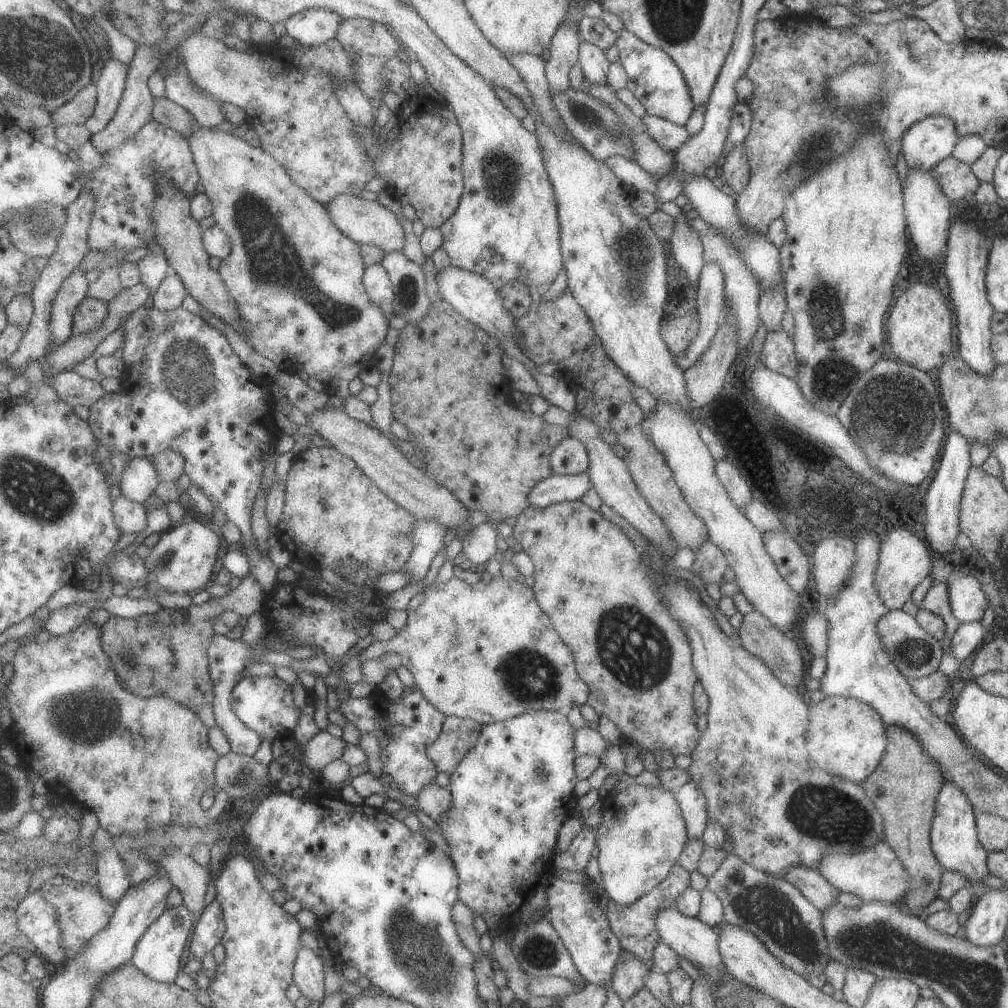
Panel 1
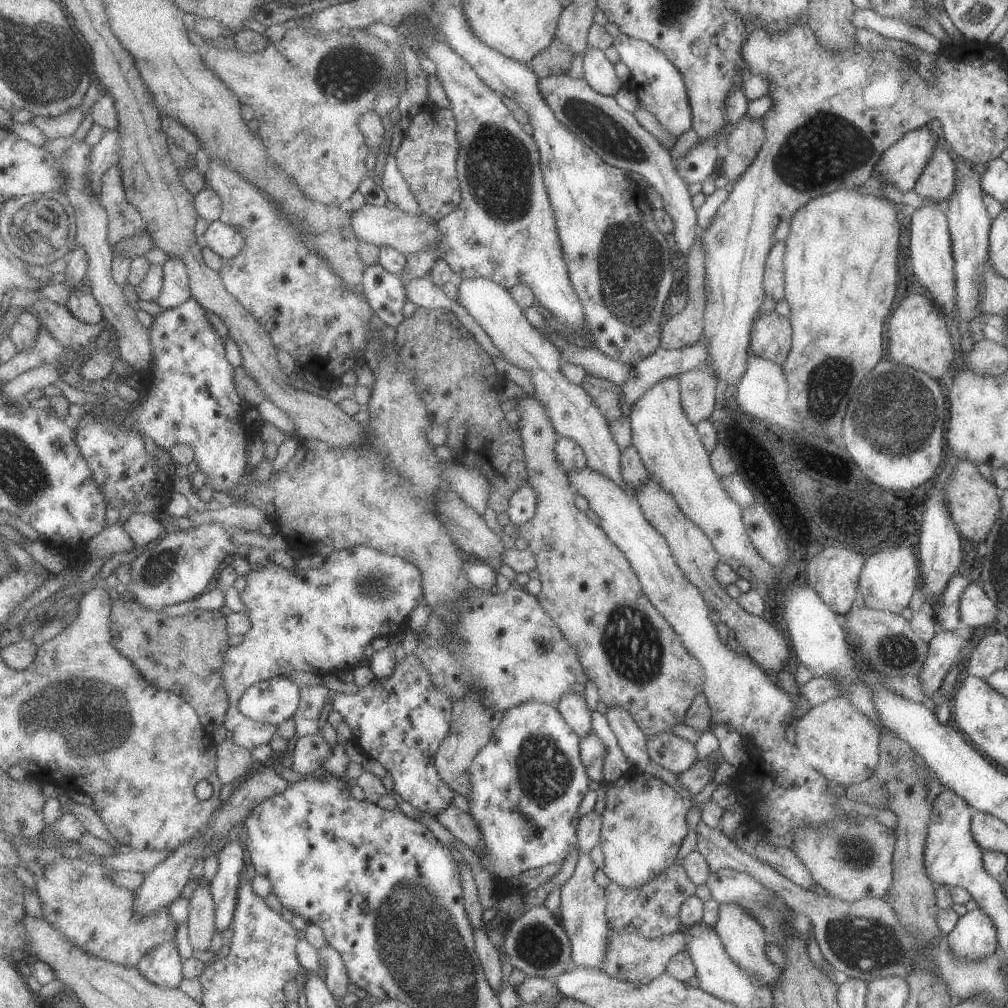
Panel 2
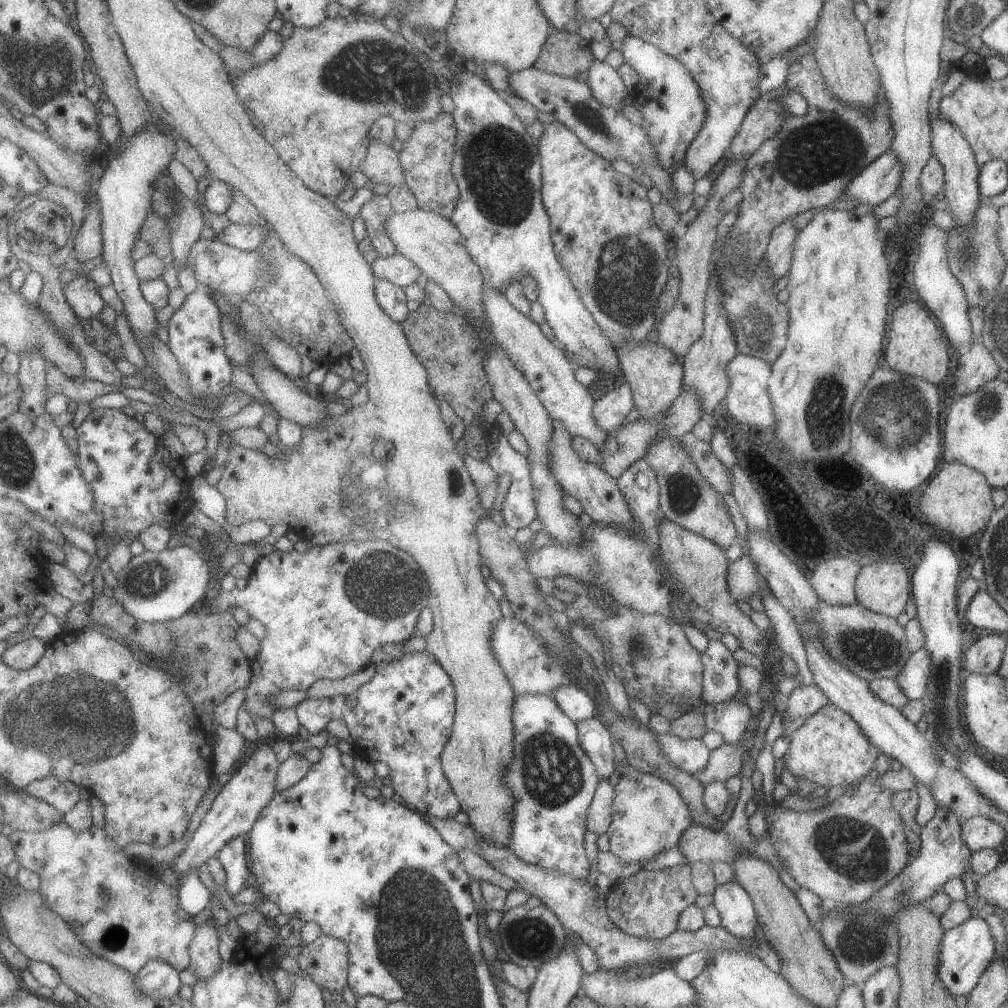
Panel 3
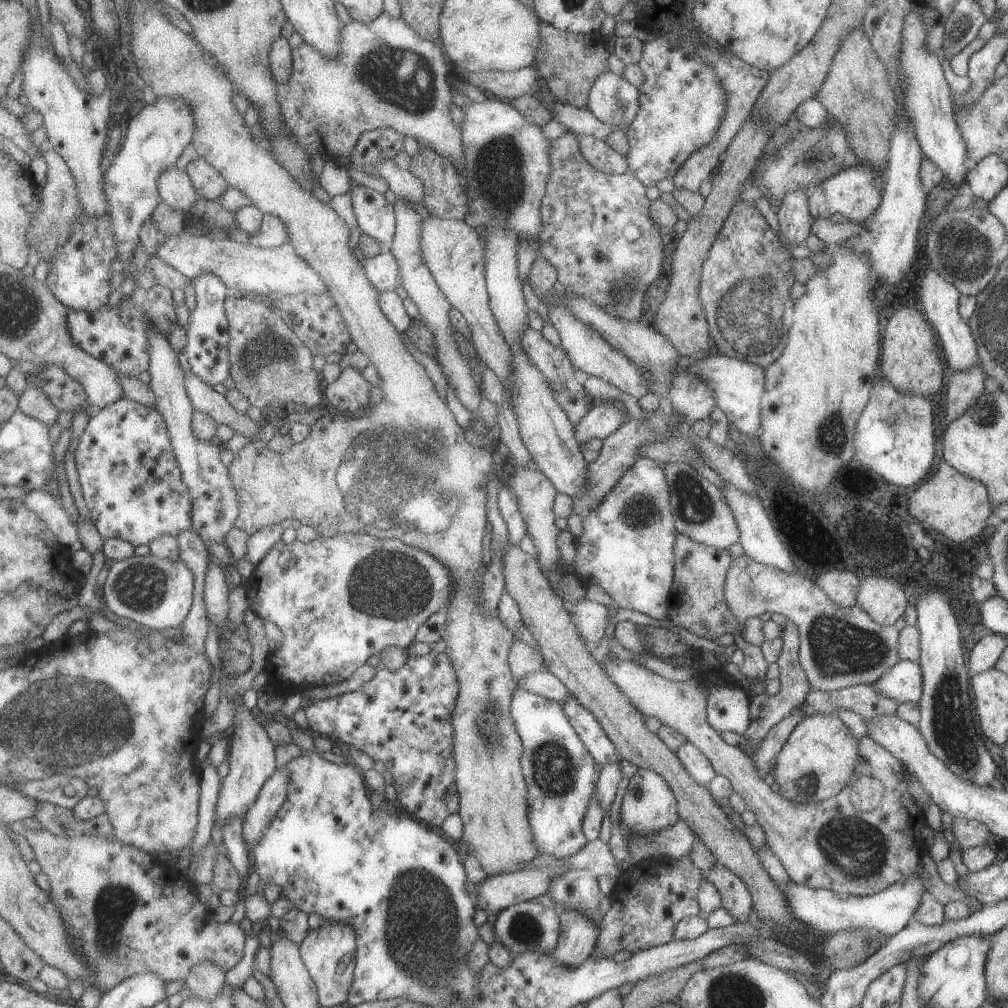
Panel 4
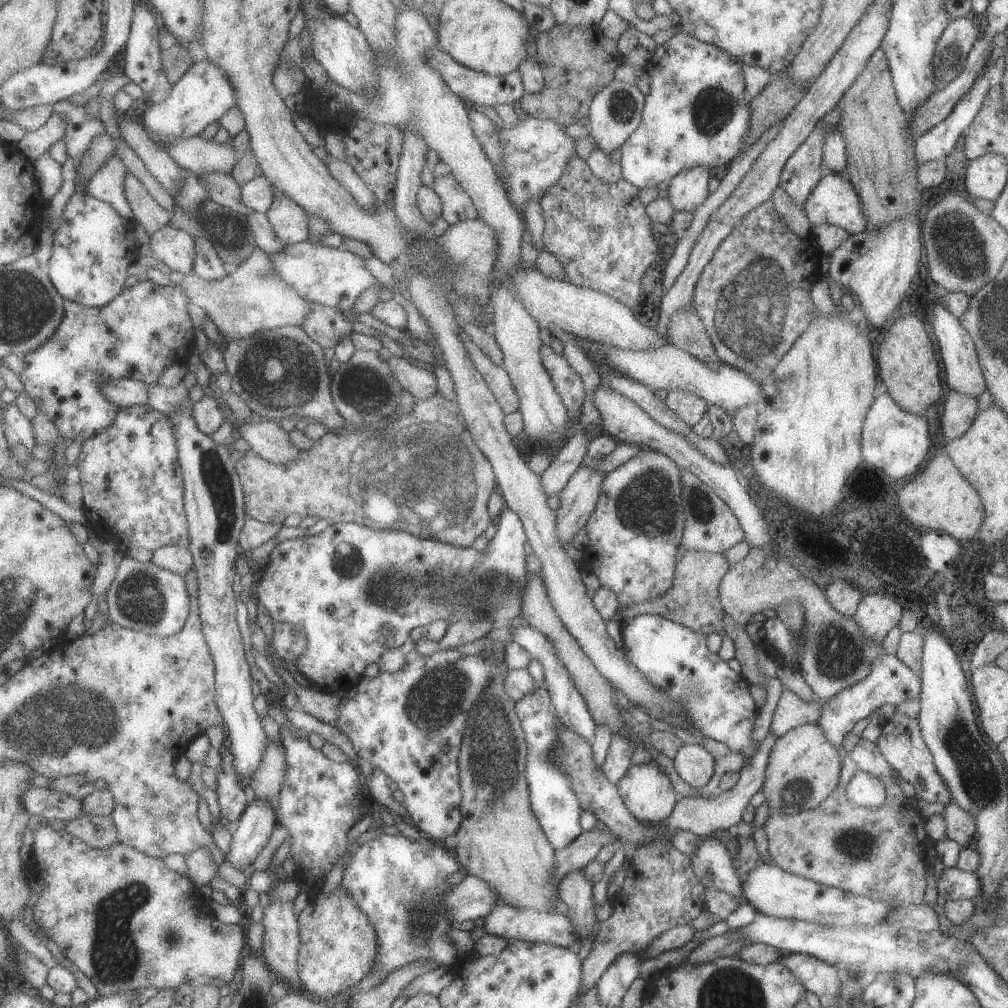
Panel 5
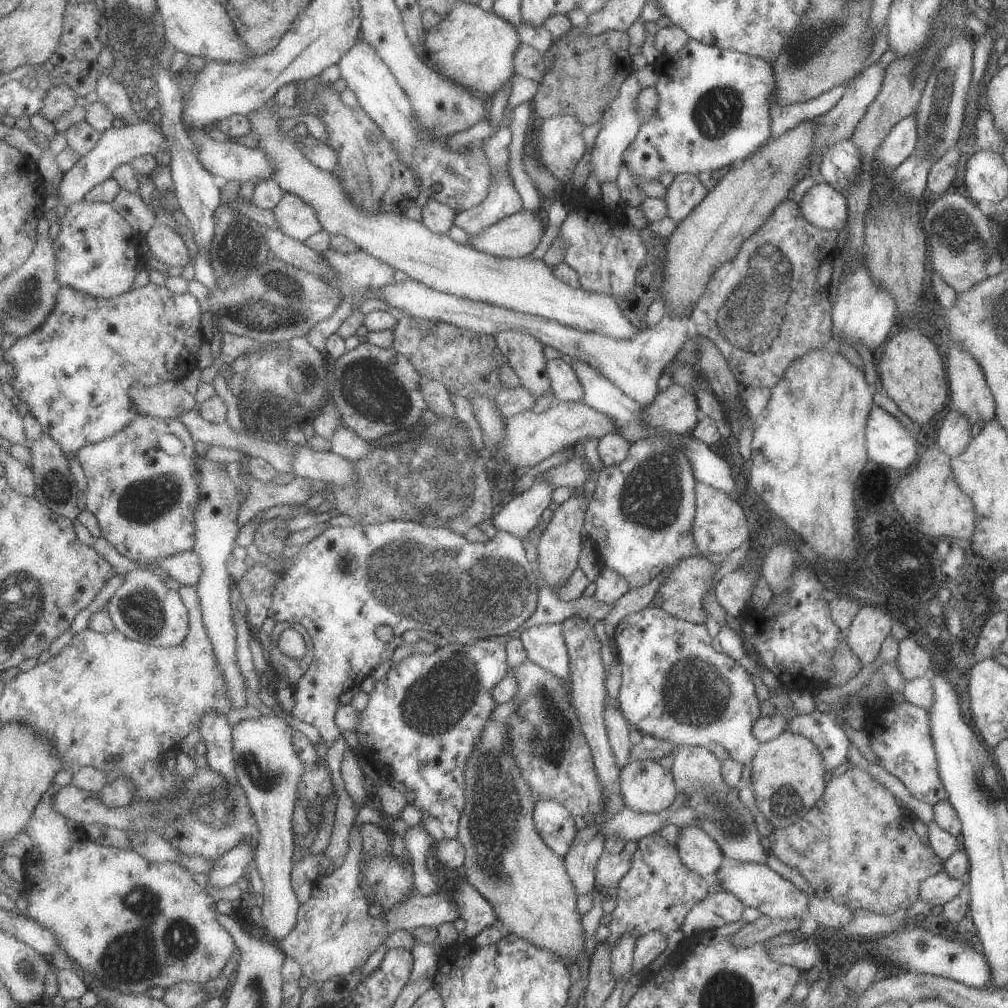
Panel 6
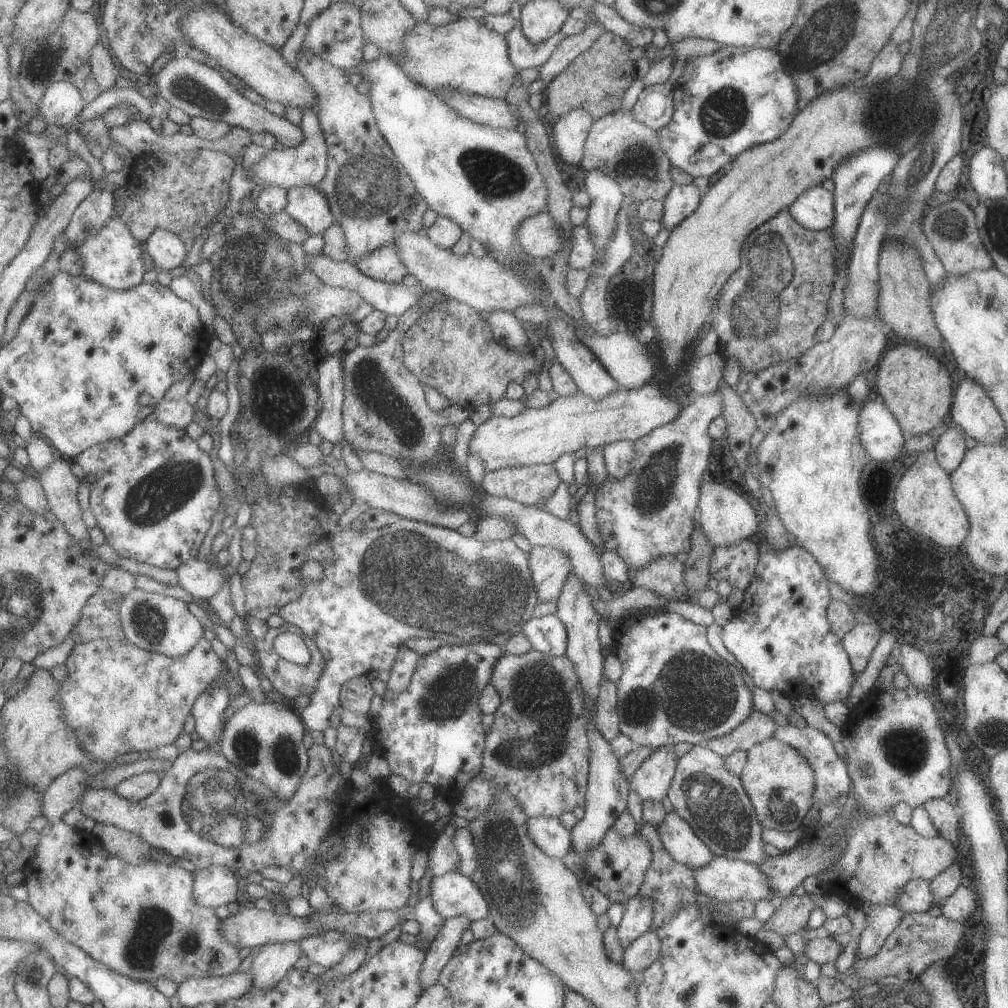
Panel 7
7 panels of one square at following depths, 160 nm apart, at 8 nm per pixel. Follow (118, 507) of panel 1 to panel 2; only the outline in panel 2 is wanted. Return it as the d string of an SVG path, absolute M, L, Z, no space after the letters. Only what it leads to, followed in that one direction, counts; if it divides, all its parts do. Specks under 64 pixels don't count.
M135 513L124 525L137 547L147 548L159 542L166 534L166 526L155 516Z

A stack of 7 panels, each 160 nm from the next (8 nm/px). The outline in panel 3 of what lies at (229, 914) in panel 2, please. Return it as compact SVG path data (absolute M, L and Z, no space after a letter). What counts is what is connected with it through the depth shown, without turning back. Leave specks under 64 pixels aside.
M245 838L230 840L219 852L218 857L225 867L228 881L226 890L231 897L239 894L253 882L253 872L247 862L247 844Z

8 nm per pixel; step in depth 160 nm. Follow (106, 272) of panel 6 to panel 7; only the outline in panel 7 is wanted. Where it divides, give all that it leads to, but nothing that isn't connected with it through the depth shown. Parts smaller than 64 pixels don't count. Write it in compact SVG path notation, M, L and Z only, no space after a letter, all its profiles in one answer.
M119 216L113 217L104 227L99 228L95 236L88 237L79 247L71 249L83 257L83 275L112 289L132 289L145 280L145 272L148 270L143 258L143 243L131 234L128 224Z

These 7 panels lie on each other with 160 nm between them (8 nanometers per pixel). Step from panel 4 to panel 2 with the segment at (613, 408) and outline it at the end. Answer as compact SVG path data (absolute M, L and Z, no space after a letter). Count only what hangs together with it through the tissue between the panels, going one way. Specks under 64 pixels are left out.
M701 336L697 342L679 349L653 350L647 358L630 366L627 384L619 385L621 398L619 402L631 407L655 382L661 378L677 377L693 368L703 365L707 360L707 342Z

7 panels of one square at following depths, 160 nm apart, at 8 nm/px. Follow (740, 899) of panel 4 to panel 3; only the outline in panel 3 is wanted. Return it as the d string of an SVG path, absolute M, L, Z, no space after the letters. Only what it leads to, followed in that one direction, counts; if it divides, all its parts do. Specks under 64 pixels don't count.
M729 881L724 885L716 885L712 897L712 905L717 909L722 920L721 927L739 938L753 937L753 928L758 924L756 921L756 912L749 895L737 881Z

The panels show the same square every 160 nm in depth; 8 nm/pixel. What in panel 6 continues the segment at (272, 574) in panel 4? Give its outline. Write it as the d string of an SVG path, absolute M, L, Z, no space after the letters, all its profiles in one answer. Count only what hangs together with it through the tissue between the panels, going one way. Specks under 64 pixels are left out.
M348 521L343 526L329 527L317 538L302 547L302 551L296 557L285 559L283 567L285 568L283 578L280 578L278 584L275 585L274 604L270 608L270 618L276 623L285 620L290 623L300 623L309 633L316 648L315 662L305 673L305 676L301 676L301 680L297 680L295 688L293 688L296 701L289 714L314 726L329 748L342 732L337 726L336 714L343 705L343 693L361 684L365 678L370 676L371 671L375 670L377 666L381 666L385 660L392 660L394 652L403 644L404 634L407 631L439 633L448 640L449 644L474 645L479 640L511 635L534 614L535 600L537 600L537 580L535 580L535 574L529 566L529 559L522 539L503 531L497 531L491 539L482 543L479 541L469 542L463 533L458 533L449 526L420 522L384 522L363 525Z

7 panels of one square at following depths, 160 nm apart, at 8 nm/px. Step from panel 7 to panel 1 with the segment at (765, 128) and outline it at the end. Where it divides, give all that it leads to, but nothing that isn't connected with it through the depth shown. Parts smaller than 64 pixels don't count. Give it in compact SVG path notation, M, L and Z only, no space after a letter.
M622 29L616 36L614 45L619 51L618 62L627 76L627 90L641 103L646 114L684 125L694 110L694 105L677 64L663 50L642 42L629 30Z

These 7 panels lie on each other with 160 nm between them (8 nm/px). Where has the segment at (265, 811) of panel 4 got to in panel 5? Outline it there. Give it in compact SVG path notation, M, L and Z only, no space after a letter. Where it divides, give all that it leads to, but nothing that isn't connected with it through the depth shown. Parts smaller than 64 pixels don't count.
M251 799L237 822L226 860L236 869L249 872L255 858L265 850L278 823L277 811L266 800Z

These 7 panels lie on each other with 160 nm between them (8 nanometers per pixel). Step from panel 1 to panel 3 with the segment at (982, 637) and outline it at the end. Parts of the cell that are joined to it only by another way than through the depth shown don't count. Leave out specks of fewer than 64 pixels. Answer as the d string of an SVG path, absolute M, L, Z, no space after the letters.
M921 647L909 655L901 672L893 680L908 700L920 699L923 696L929 673L930 658L928 652Z

